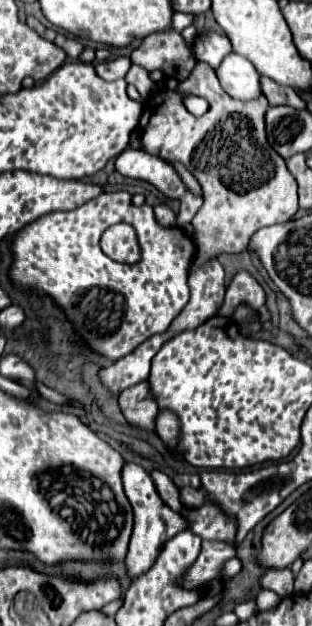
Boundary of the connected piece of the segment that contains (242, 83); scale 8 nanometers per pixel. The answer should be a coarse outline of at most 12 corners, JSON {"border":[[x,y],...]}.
{"border":[[237,53],[215,73],[225,93],[249,101],[261,95],[261,75]]}

